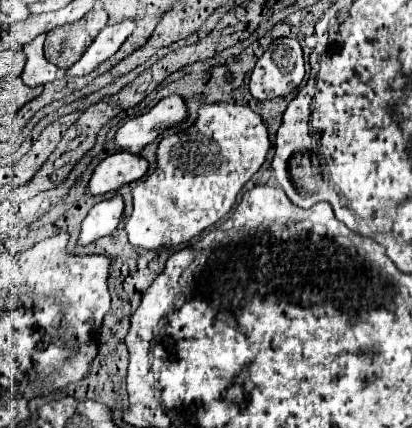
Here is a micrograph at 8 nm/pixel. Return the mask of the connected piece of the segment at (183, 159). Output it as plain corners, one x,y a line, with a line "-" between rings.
201,105
193,127
161,139
157,169
133,189
133,215
125,223
129,241
135,247
159,249
197,237
231,211
243,185
263,165
267,151
267,127
249,107

